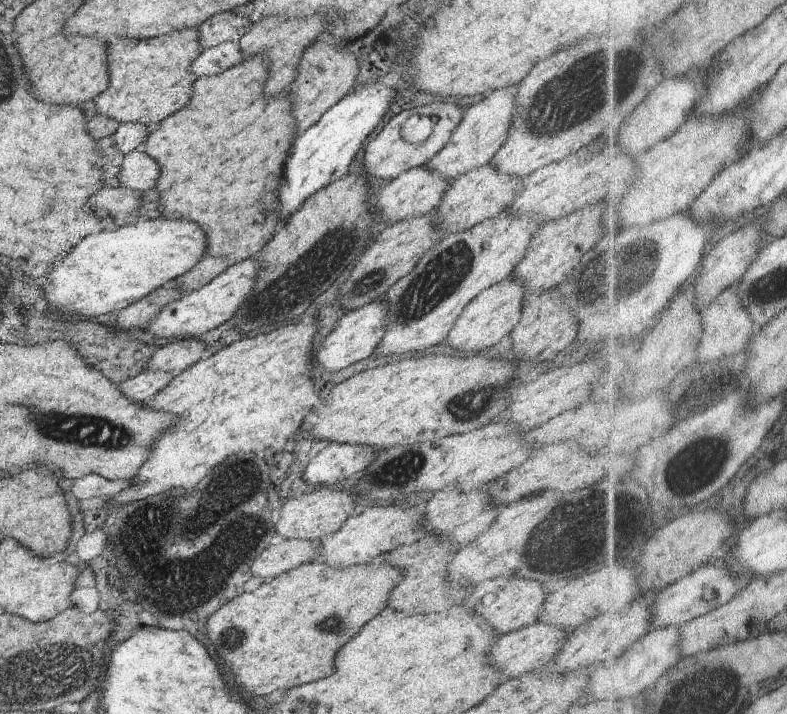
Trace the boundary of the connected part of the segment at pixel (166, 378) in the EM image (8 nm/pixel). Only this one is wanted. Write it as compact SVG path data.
M146 370L119 383L120 392L126 398L134 400L134 402L144 403L153 399L162 388L166 388L172 382L175 375L176 373L172 371L164 372L164 370L156 370L156 372L152 372Z

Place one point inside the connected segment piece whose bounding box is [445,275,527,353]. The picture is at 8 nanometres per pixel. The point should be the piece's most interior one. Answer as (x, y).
(485, 321)

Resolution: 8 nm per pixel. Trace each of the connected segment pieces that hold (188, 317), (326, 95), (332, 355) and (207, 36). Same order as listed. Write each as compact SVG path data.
M257 256L246 259L227 268L214 280L196 289L191 293L183 294L178 300L170 302L166 308L160 310L160 314L149 322L147 331L142 335L147 340L156 338L166 338L166 340L176 340L182 338L198 338L208 330L214 330L216 326L226 322L236 314L236 310L242 306L242 302L250 296L254 280L258 278L260 270L260 260Z
M326 35L318 37L309 47L300 60L296 80L288 87L288 93L284 93L292 98L292 110L294 110L298 134L316 124L329 108L352 91L356 76L360 72L358 61L359 59L344 43L333 42L332 38Z
M381 299L341 315L336 328L324 338L324 342L315 352L315 372L319 371L321 376L330 377L332 373L374 354L386 334L386 316L388 316L388 302Z
M232 12L214 14L204 24L197 26L198 32L200 32L198 34L200 46L207 49L225 42L238 42L243 36L248 34L248 30L252 30L250 24L253 24L250 20L248 22L244 20L244 24L242 24L242 16L236 16Z

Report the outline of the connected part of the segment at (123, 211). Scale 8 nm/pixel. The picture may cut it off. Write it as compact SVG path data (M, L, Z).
M106 187L91 196L88 202L90 202L90 206L96 206L96 208L102 208L104 212L108 212L108 220L112 216L116 226L124 226L128 222L136 222L134 216L141 216L138 214L138 206L142 203L142 194L143 192L130 190L130 188Z

